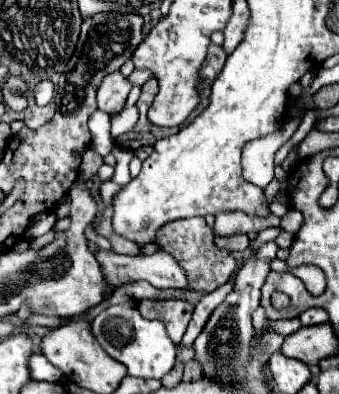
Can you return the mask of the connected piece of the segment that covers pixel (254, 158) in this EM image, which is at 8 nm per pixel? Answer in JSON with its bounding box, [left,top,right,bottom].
[243,121,301,189]

